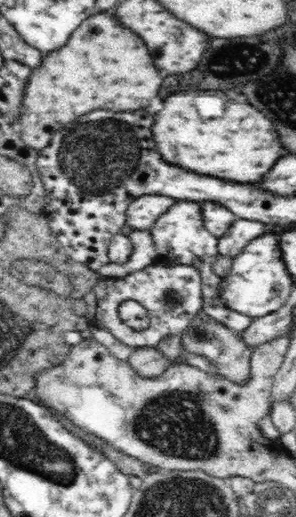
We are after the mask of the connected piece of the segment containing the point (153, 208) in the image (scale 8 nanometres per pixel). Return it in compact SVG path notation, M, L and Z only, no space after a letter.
M146 194L139 197L128 205L123 217L126 231L150 230L157 219L176 203L173 197L159 194Z

